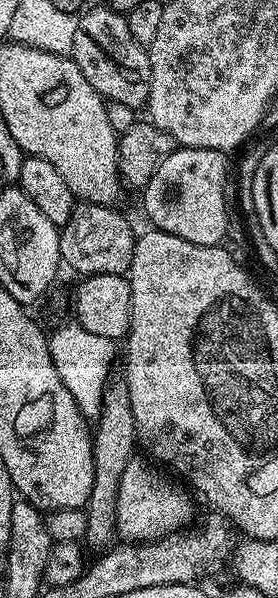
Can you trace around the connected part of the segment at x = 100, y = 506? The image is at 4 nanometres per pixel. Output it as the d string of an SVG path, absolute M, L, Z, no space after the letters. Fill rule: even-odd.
M116 377L109 382L107 392L104 397L104 404L100 410L100 416L94 420L94 430L92 433L92 448L94 449L94 485L86 504L88 513L88 524L84 539L92 542L99 549L108 549L117 542L116 533L116 506L118 505L118 485L122 485L122 473L126 470L126 465L138 451L138 436L134 425L134 409L130 409L130 393L123 378Z

